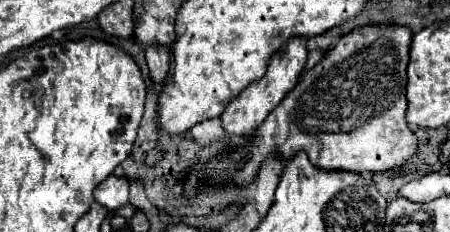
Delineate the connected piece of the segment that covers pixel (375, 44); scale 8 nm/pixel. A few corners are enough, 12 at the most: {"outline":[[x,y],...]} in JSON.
{"outline":[[407,26],[343,36],[257,128],[191,172],[249,184],[275,150],[405,166]]}

